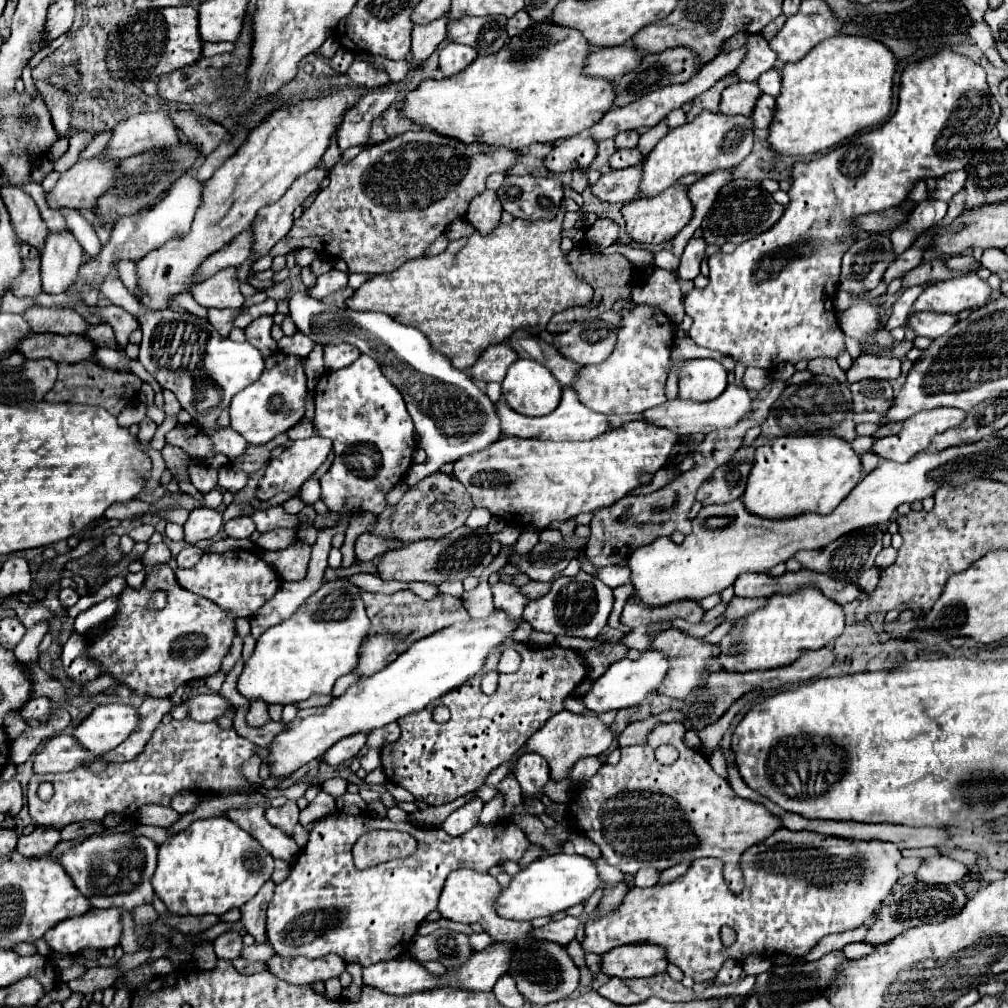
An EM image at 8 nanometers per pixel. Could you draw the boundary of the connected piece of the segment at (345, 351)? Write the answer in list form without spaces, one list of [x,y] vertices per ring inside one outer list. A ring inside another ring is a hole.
[[[341,343],[337,347],[325,347],[325,371],[339,371],[359,357],[359,349],[351,347],[349,343]]]

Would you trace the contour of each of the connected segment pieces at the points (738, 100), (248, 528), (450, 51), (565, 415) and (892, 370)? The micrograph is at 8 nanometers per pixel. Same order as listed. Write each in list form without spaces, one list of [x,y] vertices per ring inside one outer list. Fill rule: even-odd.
[[[739,81],[721,93],[719,113],[723,115],[751,115],[757,97],[761,95],[755,81]]]
[[[235,517],[235,519],[229,519],[225,525],[223,525],[227,537],[233,537],[233,539],[247,539],[253,531],[255,531],[255,523],[251,517]]]
[[[447,43],[441,51],[439,57],[439,67],[443,71],[445,77],[455,75],[459,71],[463,71],[469,63],[473,63],[477,57],[477,51],[467,47],[467,45],[459,45],[459,43]]]
[[[569,387],[563,389],[563,397],[561,397],[559,407],[553,413],[543,415],[543,417],[519,415],[519,413],[511,411],[511,407],[505,401],[497,401],[495,409],[501,419],[501,435],[503,437],[543,439],[543,441],[589,441],[589,439],[603,435],[603,431],[611,429],[609,423],[605,421],[605,415],[599,415],[599,413],[591,411],[589,407],[583,407],[583,403],[579,403],[579,397],[575,395],[575,391],[571,391]]]
[[[861,355],[853,361],[853,367],[847,371],[847,381],[855,383],[861,379],[897,379],[901,375],[901,361],[891,357],[871,357]]]

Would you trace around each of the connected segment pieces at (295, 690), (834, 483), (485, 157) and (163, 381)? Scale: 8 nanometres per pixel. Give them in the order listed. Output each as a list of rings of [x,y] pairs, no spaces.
[[[335,579],[323,583],[323,587],[313,593],[289,619],[283,623],[269,627],[255,645],[253,655],[245,661],[243,673],[237,679],[237,691],[249,699],[261,699],[265,703],[279,703],[279,705],[289,705],[289,703],[299,703],[305,701],[307,697],[315,693],[331,693],[333,683],[351,673],[359,661],[359,647],[369,631],[369,619],[359,595],[359,587],[353,587],[347,579]]]
[[[779,437],[759,447],[741,501],[763,519],[789,519],[803,513],[831,513],[861,481],[861,457],[839,437]]]
[[[407,131],[379,145],[363,149],[351,163],[337,163],[329,173],[329,187],[319,191],[313,205],[303,211],[287,237],[277,241],[269,251],[271,257],[287,255],[295,249],[309,247],[317,255],[341,257],[349,265],[349,273],[381,275],[391,273],[405,261],[423,257],[431,243],[445,233],[447,225],[467,215],[473,197],[485,191],[485,179],[491,173],[505,173],[517,163],[519,153],[509,149],[493,149],[481,143],[465,145],[433,131]]]
[[[111,271],[105,275],[101,283],[101,295],[109,299],[113,305],[123,307],[137,319],[141,319],[143,339],[139,345],[139,361],[141,365],[157,379],[163,389],[169,389],[179,399],[181,407],[197,421],[207,435],[213,439],[215,449],[229,459],[237,459],[243,455],[247,441],[241,435],[227,429],[211,429],[219,417],[219,411],[229,407],[231,397],[243,391],[247,385],[255,383],[263,371],[261,353],[251,347],[251,343],[235,343],[227,337],[221,337],[215,327],[201,317],[191,313],[177,313],[171,309],[163,311],[147,311],[143,313],[143,305],[125,289],[119,275]]]

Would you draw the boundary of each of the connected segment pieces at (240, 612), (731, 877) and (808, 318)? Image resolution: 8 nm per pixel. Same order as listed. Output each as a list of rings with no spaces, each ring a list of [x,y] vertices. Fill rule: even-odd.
[[[251,551],[205,553],[197,565],[177,567],[175,577],[183,589],[217,603],[235,619],[253,617],[263,607],[263,603],[269,601],[279,589],[275,571],[267,563],[263,563],[263,559],[257,559],[257,555]]]
[[[661,723],[647,733],[645,743],[623,747],[617,765],[603,763],[599,771],[579,785],[567,805],[567,823],[575,831],[589,837],[601,849],[601,857],[617,867],[621,873],[635,875],[645,865],[655,865],[659,871],[673,867],[675,863],[691,863],[693,859],[719,857],[725,863],[725,881],[731,893],[743,891],[743,873],[739,869],[739,857],[751,845],[767,839],[777,831],[779,819],[775,819],[763,805],[739,799],[733,795],[727,781],[711,769],[705,755],[683,743],[685,727],[681,723]],[[659,745],[673,745],[679,751],[679,759],[673,765],[661,765],[655,757]]]
[[[941,49],[939,53],[923,59],[923,61],[915,61],[909,63],[903,73],[901,73],[901,89],[899,89],[899,103],[897,103],[897,111],[893,113],[891,119],[887,119],[881,127],[867,131],[859,137],[853,137],[851,145],[841,145],[835,151],[827,153],[827,155],[819,155],[813,157],[811,161],[797,161],[793,165],[793,185],[789,189],[789,197],[791,203],[787,205],[783,217],[779,219],[779,223],[775,223],[775,227],[771,227],[769,231],[757,235],[757,239],[749,239],[743,245],[739,245],[733,253],[715,253],[709,257],[709,285],[703,289],[693,289],[685,295],[685,313],[693,319],[693,325],[689,329],[689,337],[707,349],[717,349],[729,357],[733,357],[735,361],[741,361],[745,367],[759,367],[759,369],[775,369],[779,363],[791,363],[797,365],[801,359],[817,359],[817,357],[829,357],[829,359],[837,359],[841,351],[845,351],[845,335],[841,333],[839,325],[837,325],[837,315],[835,315],[835,307],[833,307],[833,297],[837,291],[837,279],[839,279],[839,267],[841,267],[841,257],[843,251],[849,249],[851,241],[843,241],[839,243],[841,237],[849,237],[857,227],[851,223],[853,217],[863,215],[863,213],[871,213],[871,211],[881,211],[881,209],[889,209],[889,207],[897,207],[907,199],[907,193],[911,191],[911,187],[919,181],[919,179],[935,179],[939,175],[945,175],[949,171],[957,171],[957,169],[965,169],[969,165],[969,161],[973,159],[975,151],[979,151],[979,147],[983,145],[985,137],[993,131],[995,123],[1001,117],[1001,107],[999,103],[993,99],[993,95],[989,93],[989,85],[985,81],[985,69],[971,61],[965,55],[959,55],[951,49]]]

